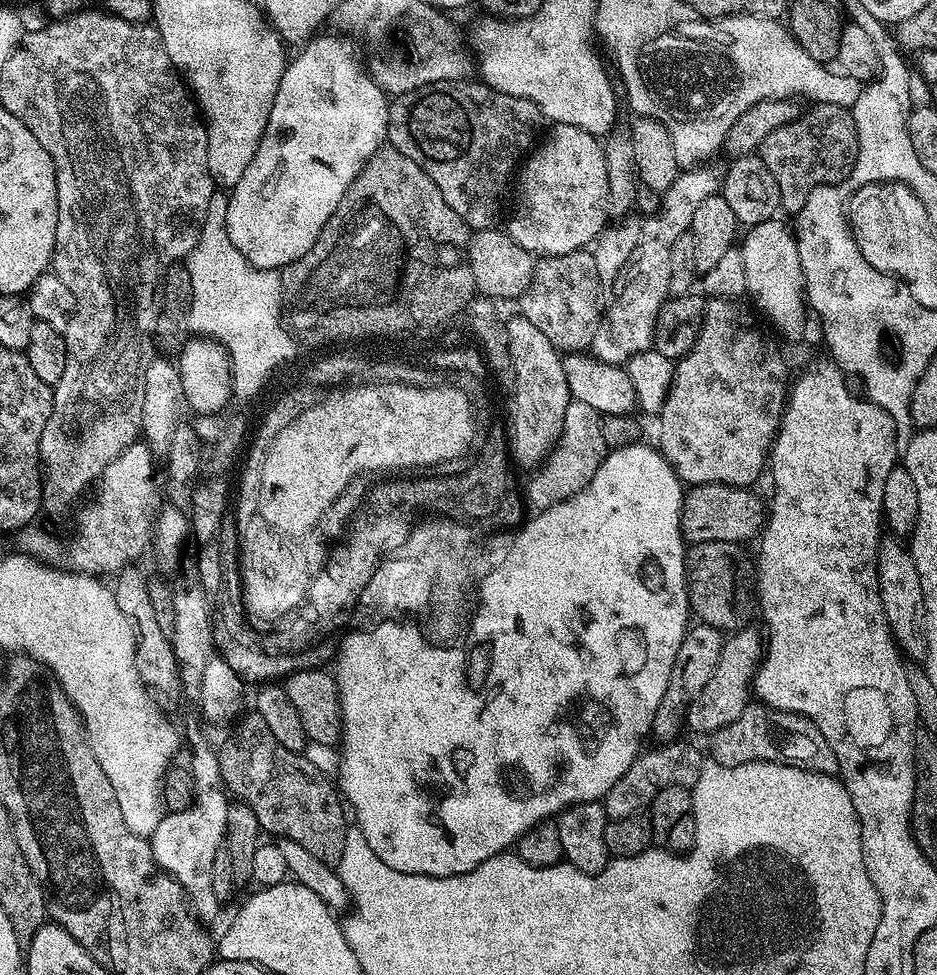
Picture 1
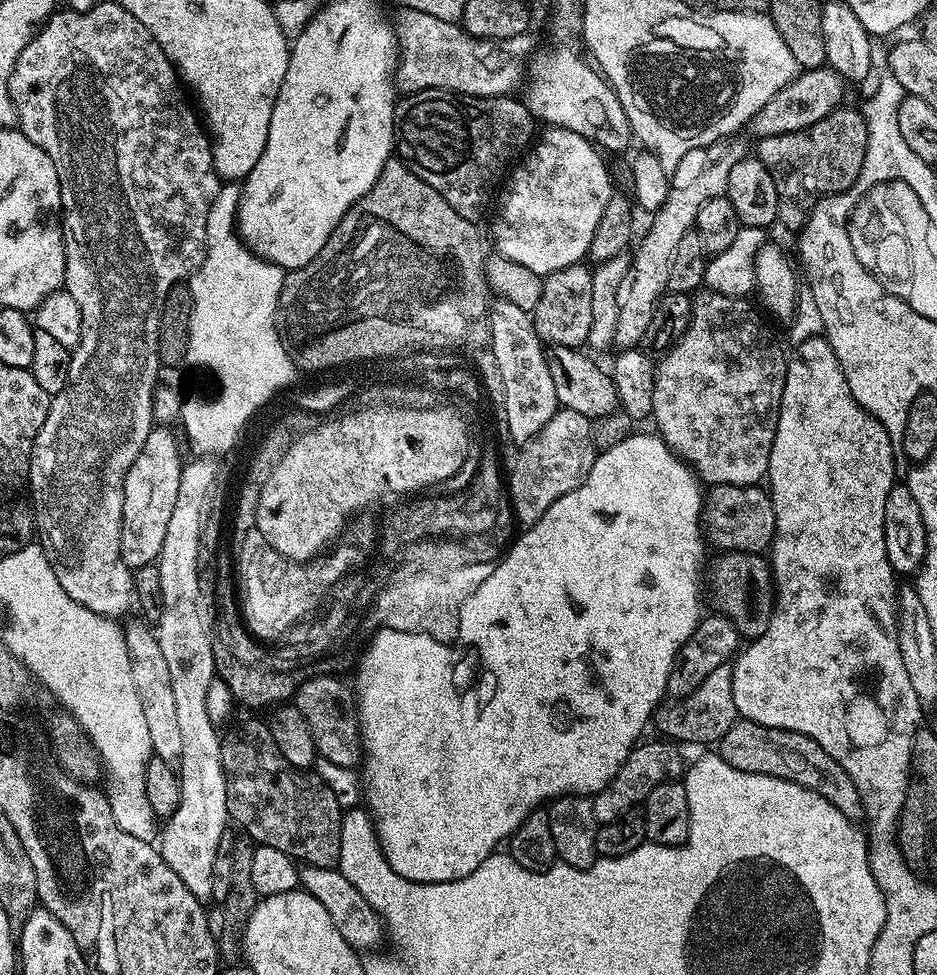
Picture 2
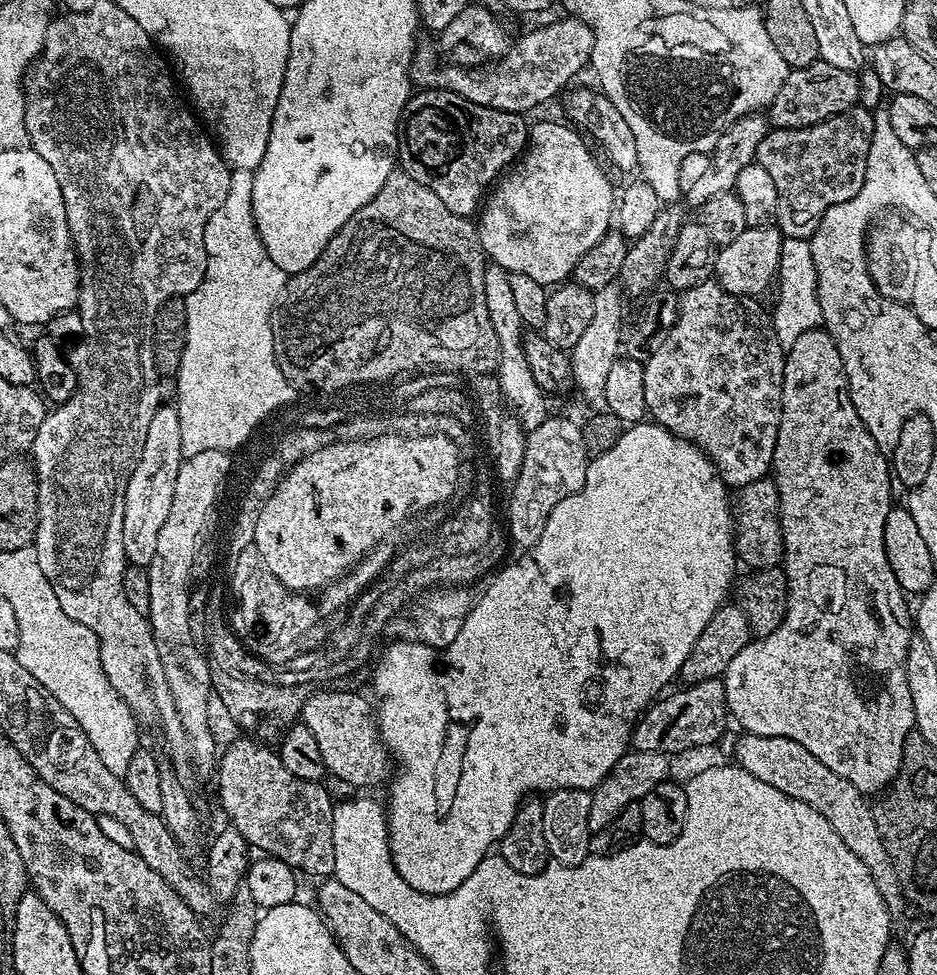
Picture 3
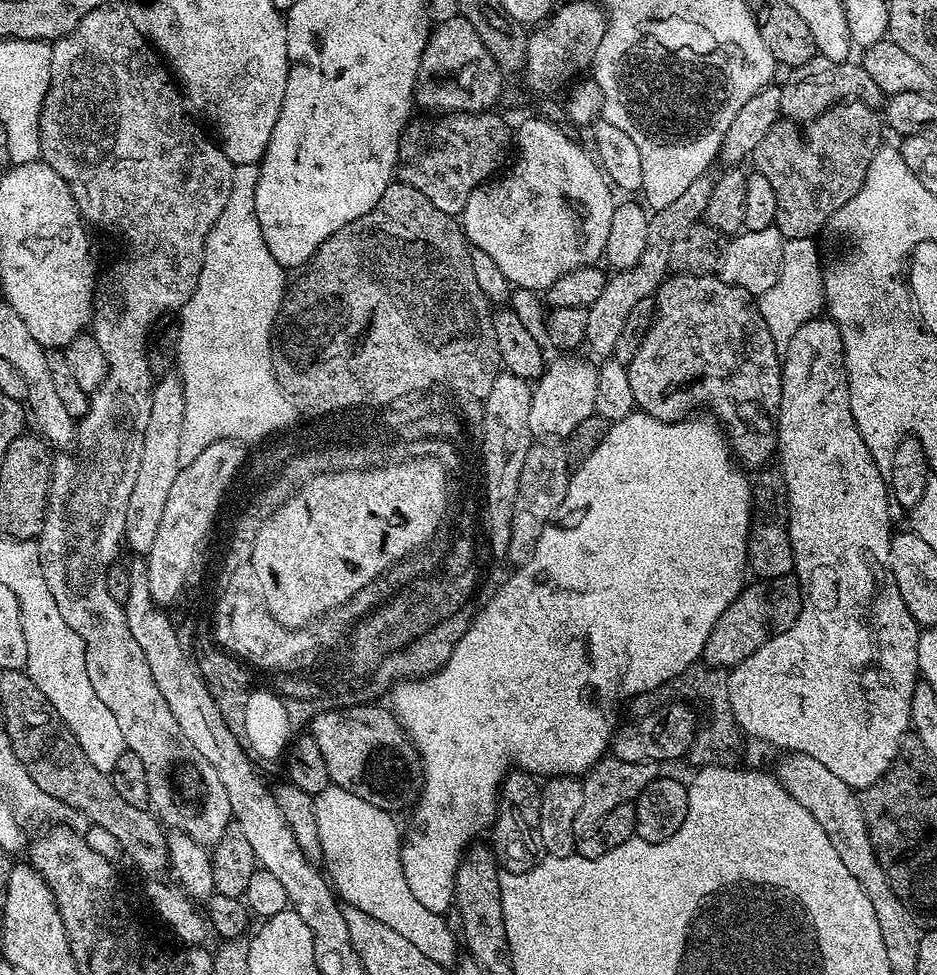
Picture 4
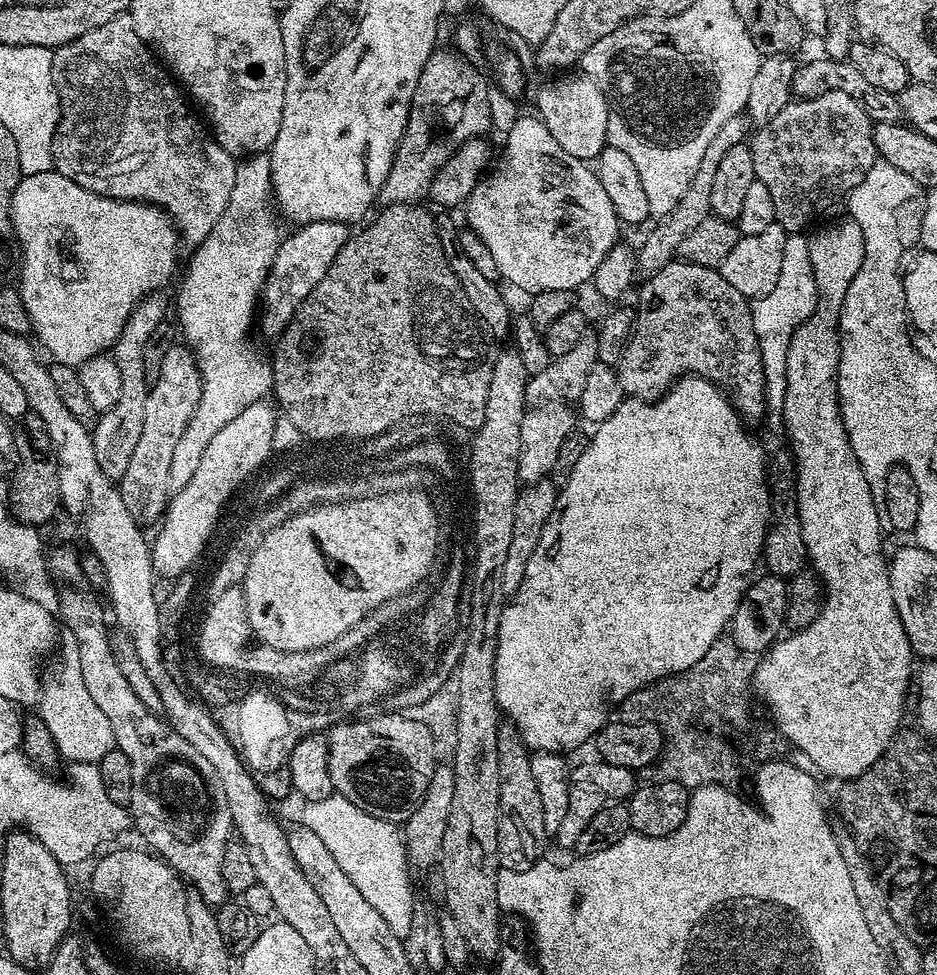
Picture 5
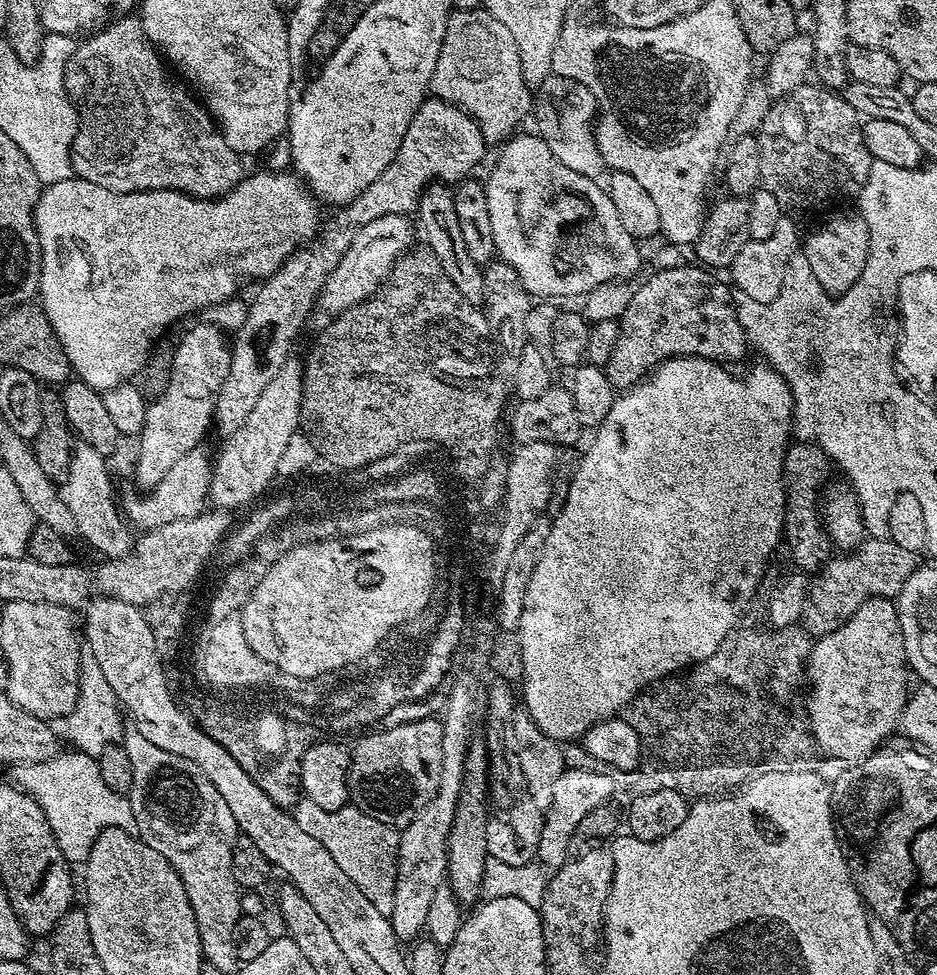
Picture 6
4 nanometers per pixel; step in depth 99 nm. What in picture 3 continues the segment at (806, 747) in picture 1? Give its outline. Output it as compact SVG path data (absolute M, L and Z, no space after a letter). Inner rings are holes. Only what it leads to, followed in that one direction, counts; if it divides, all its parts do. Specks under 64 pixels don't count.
M740 734L736 740L735 763L746 770L746 774L754 774L754 778L766 782L766 786L774 786L774 790L782 790L782 794L798 802L806 802L806 806L818 810L818 814L822 814L828 819L830 826L834 826L848 849L864 863L866 870L870 870L874 886L878 886L878 894L882 894L882 902L889 913L897 914L896 912L906 908L900 879L878 834L876 820L872 817L873 805L864 801L867 800L865 793L846 782L846 778L834 774L830 766L818 762L818 758L814 758L814 754L810 754L810 750L802 746L802 742L794 742L790 738Z

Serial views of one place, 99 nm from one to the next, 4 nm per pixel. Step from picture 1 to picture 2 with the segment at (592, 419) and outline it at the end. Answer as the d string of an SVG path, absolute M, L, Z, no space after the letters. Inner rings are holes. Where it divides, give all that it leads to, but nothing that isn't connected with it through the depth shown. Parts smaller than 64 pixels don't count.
M565 407L557 409L554 418L547 423L539 435L531 443L523 445L519 452L512 464L512 473L507 473L506 487L510 509L512 508L513 514L516 515L517 522L522 524L521 526L529 526L538 522L558 498L573 492L590 474L598 455L598 449L593 440L591 417Z

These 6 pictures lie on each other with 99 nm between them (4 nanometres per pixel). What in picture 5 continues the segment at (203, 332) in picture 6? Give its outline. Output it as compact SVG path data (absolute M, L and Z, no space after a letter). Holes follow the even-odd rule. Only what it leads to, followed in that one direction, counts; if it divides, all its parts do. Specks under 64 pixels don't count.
M183 343L173 344L170 350L166 350L166 358L162 358L162 371L158 374L158 382L151 384L148 389L146 414L142 417L142 434L138 437L138 446L134 446L130 466L118 480L126 510L130 510L130 514L142 526L152 523L155 525L168 510L168 484L170 488L174 480L174 450L178 450L178 442L198 406L201 394L202 378L196 353Z

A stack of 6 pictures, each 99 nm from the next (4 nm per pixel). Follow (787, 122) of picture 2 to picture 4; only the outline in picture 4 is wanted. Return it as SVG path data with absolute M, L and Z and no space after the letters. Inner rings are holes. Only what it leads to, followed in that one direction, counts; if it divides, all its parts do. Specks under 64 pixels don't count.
M817 55L810 62L791 69L787 73L784 84L779 85L780 90L780 115L785 120L803 122L813 120L818 114L822 114L827 108L845 100L863 99L869 106L876 106L885 99L884 92L878 90L878 86L866 74L863 63L852 64L848 60L834 62L830 58Z

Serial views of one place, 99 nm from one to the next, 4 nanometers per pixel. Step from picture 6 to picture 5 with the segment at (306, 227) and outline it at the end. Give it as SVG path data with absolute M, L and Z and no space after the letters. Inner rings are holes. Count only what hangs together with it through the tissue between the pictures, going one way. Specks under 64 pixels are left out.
M58 171L43 172L42 174L30 174L24 176L17 188L12 192L12 231L15 243L20 243L20 252L24 257L19 257L20 284L18 291L21 301L25 306L26 314L29 315L31 331L35 339L40 339L39 347L49 352L51 358L58 364L71 364L79 366L96 356L105 355L115 345L116 340L122 334L130 314L141 300L149 294L156 294L161 291L160 287L171 278L176 272L176 247L181 247L182 241L178 235L178 229L172 223L171 216L163 208L155 208L152 204L141 204L138 200L112 200L108 196L99 196L82 186L78 182L70 182Z

